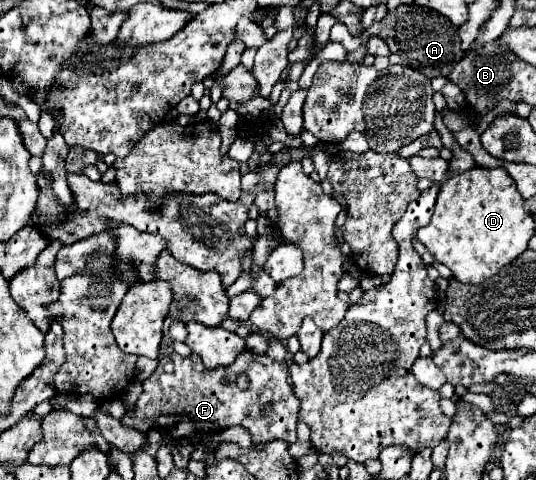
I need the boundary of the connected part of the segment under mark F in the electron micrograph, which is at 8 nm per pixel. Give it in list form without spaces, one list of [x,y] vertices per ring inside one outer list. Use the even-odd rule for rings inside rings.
[[[242,351],[236,361],[228,367],[216,367],[216,371],[208,371],[198,355],[188,355],[180,357],[178,353],[172,353],[168,357],[158,359],[156,371],[144,381],[144,391],[140,399],[134,403],[134,409],[128,411],[122,417],[124,427],[132,427],[136,431],[148,433],[150,429],[160,429],[166,431],[166,435],[174,443],[186,443],[192,437],[216,433],[234,425],[240,425],[250,431],[252,443],[262,443],[262,441],[272,441],[272,439],[282,439],[286,443],[296,443],[296,415],[300,411],[300,401],[294,397],[294,391],[288,383],[288,365],[284,361],[274,361],[268,355],[256,355],[252,351]],[[246,373],[250,385],[248,389],[240,389],[236,385],[236,377]],[[266,405],[272,405],[274,411],[270,415],[264,415],[262,409]]]

